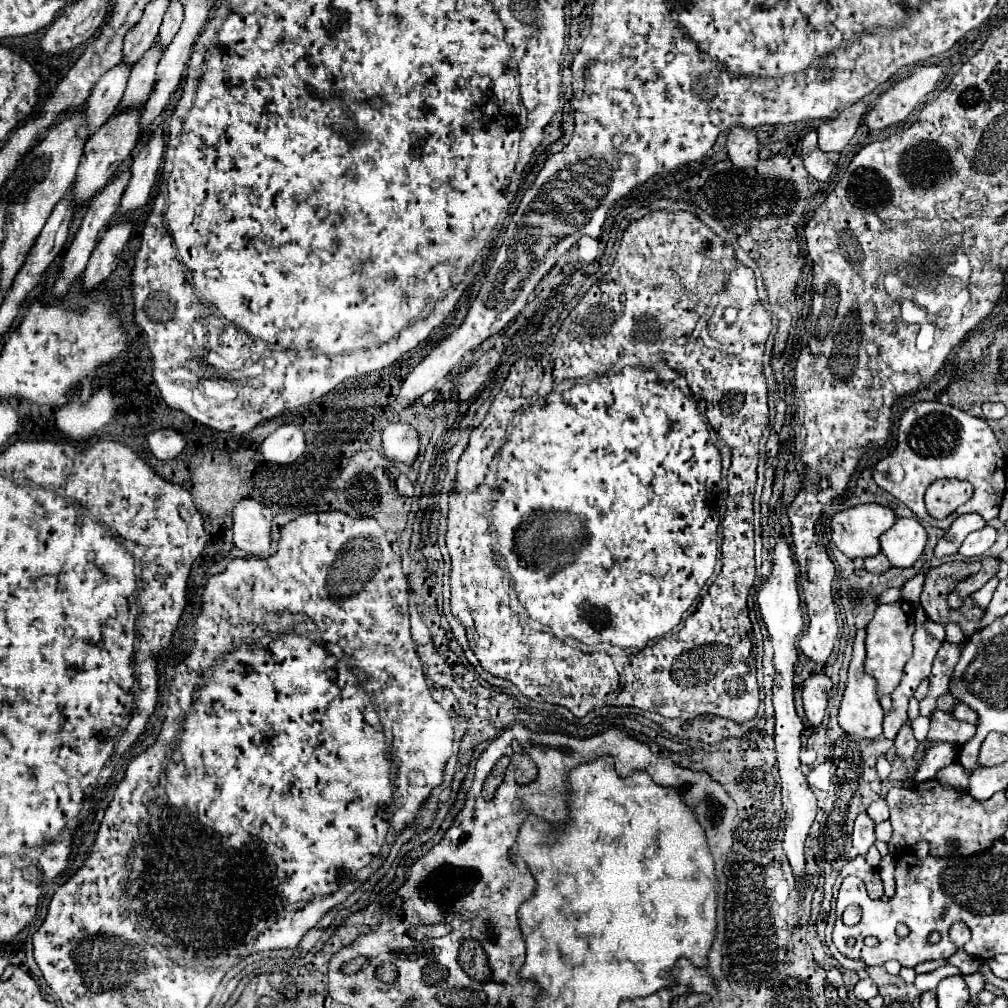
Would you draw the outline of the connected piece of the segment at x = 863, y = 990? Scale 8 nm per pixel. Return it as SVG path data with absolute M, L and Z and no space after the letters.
M863 976L863 978L857 982L857 986L853 988L853 994L855 994L859 1000L867 1002L867 1000L875 998L875 996L879 994L879 990L877 990L875 982L873 982L869 976Z

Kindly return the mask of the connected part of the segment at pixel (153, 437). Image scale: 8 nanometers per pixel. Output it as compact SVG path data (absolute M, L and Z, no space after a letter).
M169 428L151 432L147 436L147 444L149 444L149 452L157 460L173 460L185 448L183 436L177 430L169 430Z

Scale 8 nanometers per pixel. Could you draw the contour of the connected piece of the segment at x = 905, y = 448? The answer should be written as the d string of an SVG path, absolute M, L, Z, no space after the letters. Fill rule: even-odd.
M915 402L903 412L899 420L895 450L873 466L873 480L879 488L907 504L919 520L947 530L957 516L967 512L977 512L987 522L997 518L1005 492L1005 462L1005 452L999 446L987 420L969 416L963 410L941 402ZM941 478L967 480L973 484L975 492L967 504L957 508L957 512L937 520L927 514L923 494L935 480Z

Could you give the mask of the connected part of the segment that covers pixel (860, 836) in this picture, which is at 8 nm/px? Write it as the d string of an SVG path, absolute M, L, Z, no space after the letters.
M861 812L855 818L855 828L853 828L853 846L859 850L861 856L867 854L867 850L875 844L875 822Z

